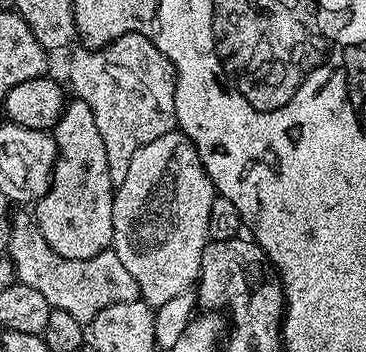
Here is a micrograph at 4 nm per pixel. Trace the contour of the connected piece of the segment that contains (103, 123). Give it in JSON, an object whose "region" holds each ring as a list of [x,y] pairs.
{"region":[[[142,33],[120,35],[103,49],[78,47],[70,57],[70,85],[78,92],[75,94],[92,107],[96,128],[100,130],[100,139],[104,139],[104,151],[108,154],[108,175],[115,187],[124,183],[132,155],[136,155],[144,143],[152,143],[152,139],[160,139],[160,135],[175,132],[178,120],[174,102],[177,85],[174,64]]]}

